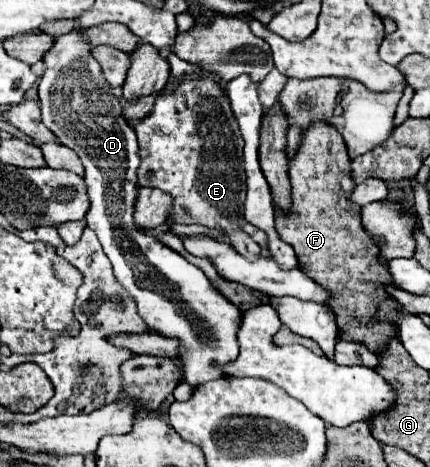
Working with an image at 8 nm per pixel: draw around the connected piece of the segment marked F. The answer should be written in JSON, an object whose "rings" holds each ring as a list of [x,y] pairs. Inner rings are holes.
{"rings":[[[325,122],[311,124],[303,132],[303,144],[289,164],[289,178],[291,178],[291,186],[293,186],[293,190],[291,190],[293,212],[291,214],[275,212],[279,238],[293,246],[301,270],[315,284],[323,286],[331,294],[329,306],[337,316],[339,338],[345,340],[345,342],[363,344],[373,354],[381,354],[387,348],[389,340],[397,336],[397,326],[395,324],[375,320],[379,302],[389,298],[389,294],[385,292],[385,286],[393,284],[393,278],[389,274],[389,262],[383,262],[383,260],[377,258],[379,256],[379,246],[373,242],[373,238],[361,226],[361,206],[351,200],[351,192],[357,184],[351,176],[351,158],[347,154],[347,148],[345,148],[345,142],[343,142],[341,134]]]}

